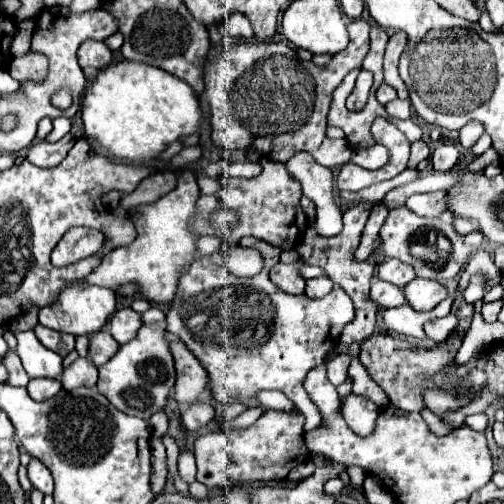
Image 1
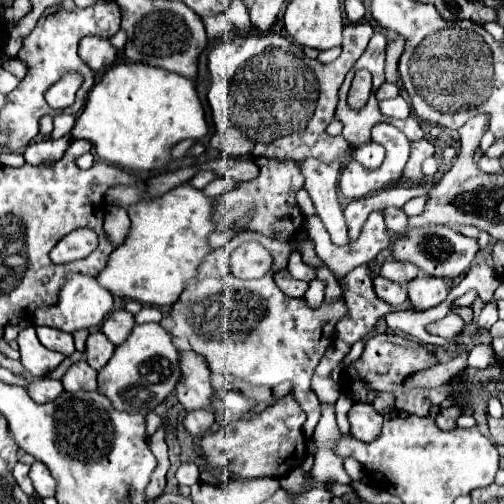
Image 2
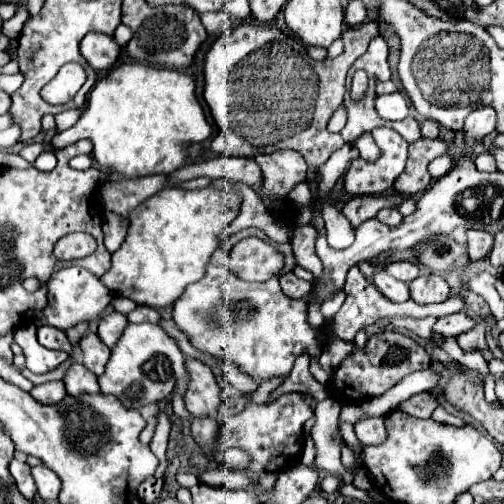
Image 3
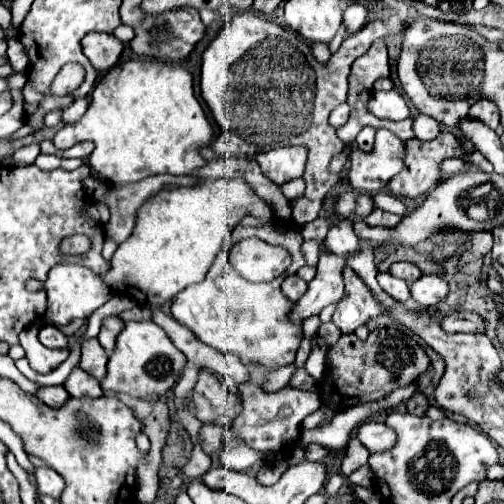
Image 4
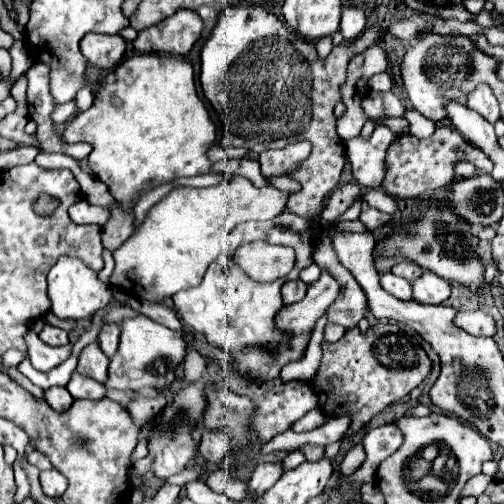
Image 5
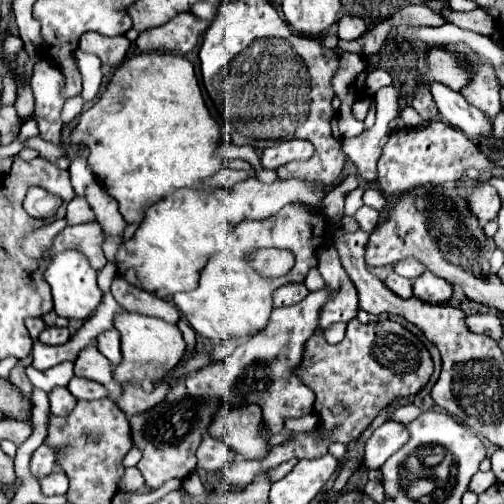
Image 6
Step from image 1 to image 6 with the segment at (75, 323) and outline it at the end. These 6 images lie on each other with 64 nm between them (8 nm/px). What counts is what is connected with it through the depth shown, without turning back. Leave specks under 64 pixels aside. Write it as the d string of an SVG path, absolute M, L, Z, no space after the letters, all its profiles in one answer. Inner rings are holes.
M66 250L62 254L56 254L52 264L48 266L44 274L46 282L52 288L52 300L54 300L54 312L64 318L88 318L96 312L96 308L102 302L102 290L96 284L96 270L88 264L86 256L82 256L76 250Z

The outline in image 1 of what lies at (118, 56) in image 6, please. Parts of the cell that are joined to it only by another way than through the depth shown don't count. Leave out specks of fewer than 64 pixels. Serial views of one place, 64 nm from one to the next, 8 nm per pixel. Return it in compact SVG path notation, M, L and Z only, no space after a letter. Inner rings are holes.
M88 40L78 50L78 62L82 68L102 70L112 62L112 50L104 42Z

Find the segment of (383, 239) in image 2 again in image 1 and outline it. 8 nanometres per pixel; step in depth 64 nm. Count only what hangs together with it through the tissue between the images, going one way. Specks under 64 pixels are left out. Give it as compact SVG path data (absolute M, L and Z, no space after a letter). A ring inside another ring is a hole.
M374 204L372 206L372 214L364 226L364 232L362 232L362 240L354 252L356 260L368 260L368 256L378 248L380 244L380 238L378 238L378 230L380 226L384 224L384 218L386 218L386 208L382 204Z

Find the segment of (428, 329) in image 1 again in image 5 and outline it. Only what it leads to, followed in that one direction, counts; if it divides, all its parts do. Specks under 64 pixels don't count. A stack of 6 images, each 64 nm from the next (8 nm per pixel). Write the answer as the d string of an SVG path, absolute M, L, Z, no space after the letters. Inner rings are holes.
M482 310L458 312L454 318L454 326L472 336L494 336L494 320Z

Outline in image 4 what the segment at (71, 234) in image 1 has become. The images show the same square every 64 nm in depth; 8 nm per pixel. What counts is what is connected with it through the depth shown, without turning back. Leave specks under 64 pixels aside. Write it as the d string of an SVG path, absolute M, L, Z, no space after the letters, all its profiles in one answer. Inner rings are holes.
M76 234L76 236L68 236L68 238L62 240L60 252L62 252L62 254L76 254L76 256L80 256L80 254L88 252L90 246L92 246L92 242L90 242L88 236Z

